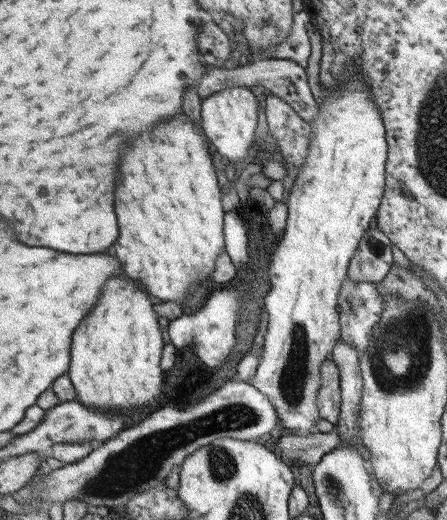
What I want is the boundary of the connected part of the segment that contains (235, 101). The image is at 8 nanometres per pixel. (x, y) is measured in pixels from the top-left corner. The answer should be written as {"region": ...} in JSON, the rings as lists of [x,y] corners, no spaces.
{"region":[[[240,85],[226,87],[206,97],[202,101],[201,117],[204,135],[209,138],[216,151],[230,162],[230,165],[243,163],[243,159],[249,157],[249,149],[253,145],[257,131],[257,99],[249,88]]]}

